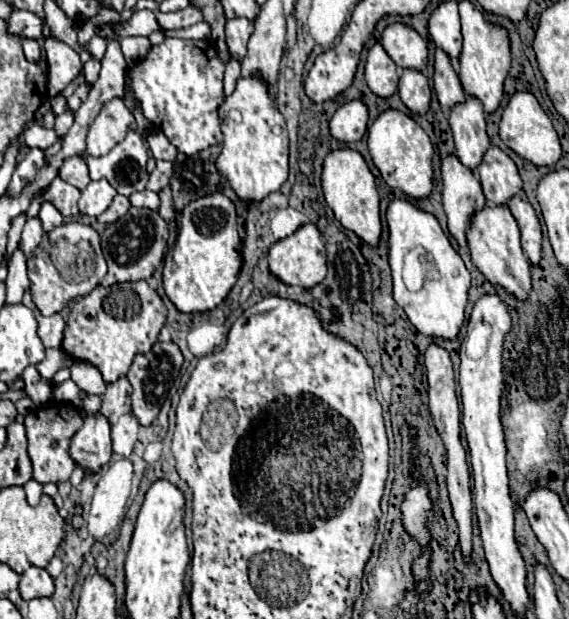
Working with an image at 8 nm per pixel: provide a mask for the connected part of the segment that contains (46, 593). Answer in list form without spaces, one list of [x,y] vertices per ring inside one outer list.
[[[29,567],[23,575],[21,575],[21,583],[19,583],[19,593],[25,601],[37,599],[37,597],[51,597],[55,591],[53,587],[53,577],[39,567]]]

